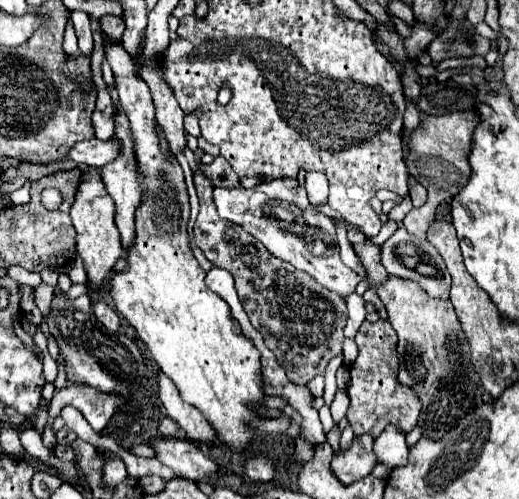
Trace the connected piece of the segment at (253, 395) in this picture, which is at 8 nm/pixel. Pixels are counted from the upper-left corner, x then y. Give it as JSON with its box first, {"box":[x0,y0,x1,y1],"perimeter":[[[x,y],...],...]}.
{"box":[104,43,266,451],"perimeter":[[[104,43],[104,49],[106,59],[114,71],[120,105],[130,121],[130,131],[134,137],[134,155],[138,163],[138,183],[142,187],[140,207],[136,209],[136,235],[126,255],[128,265],[124,271],[118,271],[112,277],[110,297],[114,299],[116,311],[128,319],[128,323],[136,329],[138,337],[150,349],[162,373],[166,373],[174,381],[182,399],[198,407],[208,417],[216,431],[216,437],[224,445],[228,445],[234,451],[242,451],[246,443],[256,437],[254,431],[246,429],[246,421],[258,417],[254,411],[248,409],[248,403],[262,405],[262,399],[266,397],[260,387],[260,353],[252,347],[252,343],[248,343],[248,339],[244,339],[244,335],[240,335],[240,329],[236,327],[236,319],[232,319],[228,303],[224,303],[220,295],[208,289],[208,285],[204,283],[206,271],[192,255],[188,239],[188,187],[184,183],[184,173],[176,157],[168,157],[160,147],[160,137],[156,133],[154,103],[148,85],[134,73],[132,57],[122,49],[122,45]]]}

